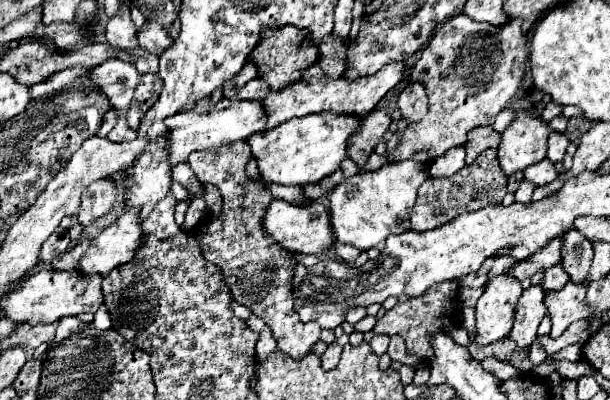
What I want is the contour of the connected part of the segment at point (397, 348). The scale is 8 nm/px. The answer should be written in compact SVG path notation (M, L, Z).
M392 336L392 338L390 338L388 356L390 356L392 360L398 360L398 362L410 366L410 368L418 368L418 366L420 366L420 358L408 354L408 350L406 350L406 346L404 346L404 340L402 340L400 336Z

